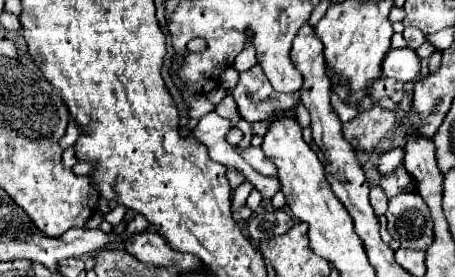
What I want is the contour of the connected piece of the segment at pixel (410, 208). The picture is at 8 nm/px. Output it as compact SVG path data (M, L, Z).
M406 191L390 199L388 211L388 233L400 241L406 249L426 251L432 245L432 215L418 191Z

